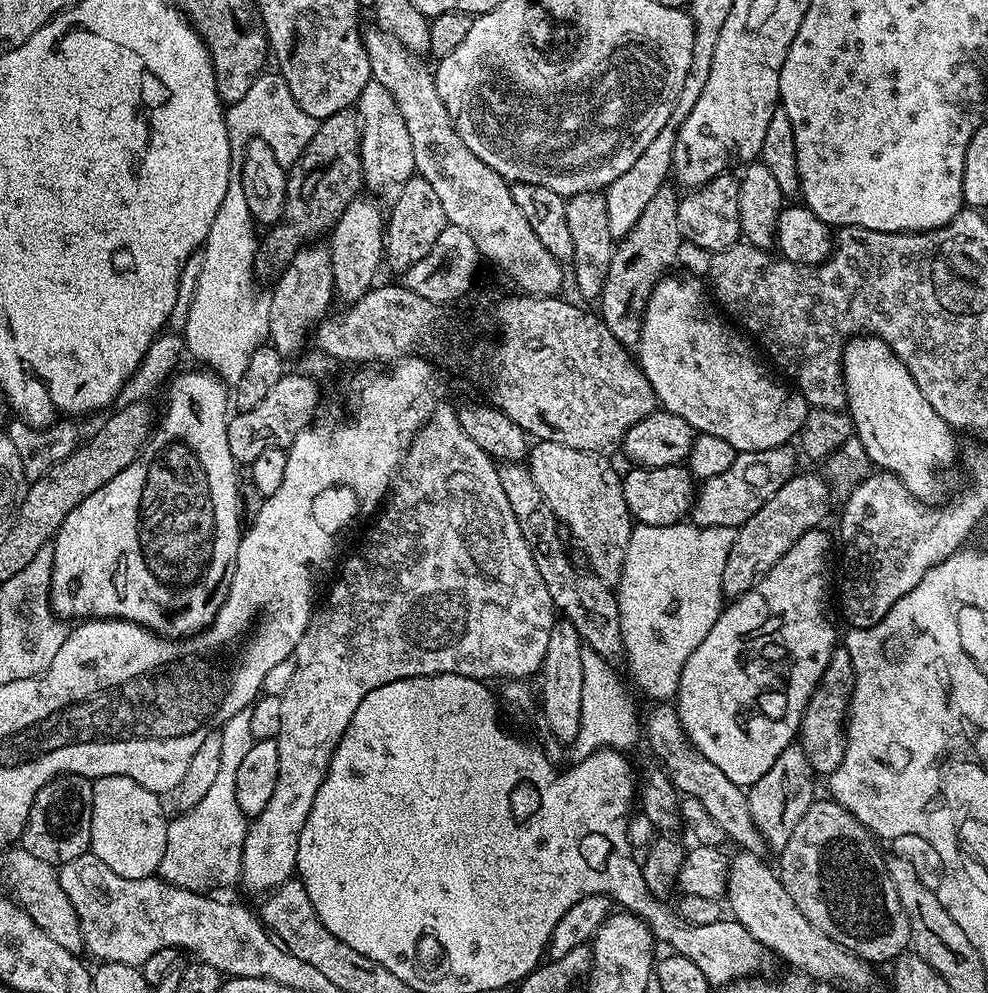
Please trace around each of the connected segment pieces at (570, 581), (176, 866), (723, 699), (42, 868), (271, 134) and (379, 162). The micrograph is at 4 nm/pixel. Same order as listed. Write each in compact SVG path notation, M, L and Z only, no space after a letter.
M501 463L499 470L502 490L510 502L510 510L514 510L514 518L518 518L518 530L522 530L526 546L530 546L530 554L534 554L534 566L538 566L538 574L542 574L546 590L550 590L553 609L560 611L561 608L564 611L563 619L573 624L581 640L591 651L598 653L603 660L615 661L615 656L619 657L624 650L615 591L593 576L591 571L579 572L572 565L572 560L560 541L561 525L550 510L546 498L542 498L538 486L534 486L534 478L527 467L523 463Z
M243 708L234 717L221 725L219 736L221 738L221 765L218 766L217 776L213 784L206 790L206 795L194 808L181 813L180 817L172 818L168 823L166 849L159 863L158 874L165 883L174 885L176 888L190 889L204 892L212 890L214 886L226 886L237 883L240 877L242 847L245 845L248 833L249 819L242 814L242 808L238 805L237 780L239 765L243 763L251 746L255 744L255 736L252 732L251 708Z
M811 528L809 532L802 534L798 538L798 542L794 542L794 546L790 546L790 550L786 550L786 554L781 560L754 587L746 594L735 597L729 603L732 605L725 612L723 609L717 615L714 626L710 626L710 634L706 634L706 638L702 638L702 642L698 642L696 649L682 661L680 688L676 691L674 697L676 717L682 722L688 741L710 762L718 766L726 774L726 777L730 778L730 781L738 785L751 786L756 784L758 778L762 778L762 774L766 774L766 770L770 770L770 766L774 766L774 762L778 762L778 754L782 754L782 750L786 750L787 747L794 744L800 730L802 714L810 702L812 691L816 688L816 683L822 678L832 653L838 647L836 628L832 625L831 614L828 613L828 591L834 588L834 580L832 584L832 564L828 561L828 555L831 552L832 540L824 533L824 530Z
M13 846L3 853L4 884L14 897L17 905L37 924L58 946L66 946L66 950L76 952L81 947L80 922L76 919L76 911L70 898L63 892L59 884L59 871L53 865L42 862L42 858L34 858L27 850Z
M276 70L261 72L254 86L250 86L250 90L246 90L246 94L238 98L238 102L227 105L226 119L232 149L243 149L250 140L264 140L270 150L274 150L274 158L278 158L278 162L285 166L296 163L310 138L314 138L318 123L313 116L306 114L306 110L298 106L298 102L294 102L290 86L286 86L286 82Z
M374 79L369 80L362 90L354 108L360 121L360 161L364 171L364 184L372 187L377 192L377 197L385 196L385 201L391 202L416 170L414 146L410 146L410 133L406 130L406 122L402 122L402 114L390 90Z

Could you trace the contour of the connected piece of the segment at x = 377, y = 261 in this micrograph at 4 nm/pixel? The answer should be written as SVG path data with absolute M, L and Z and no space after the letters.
M367 195L355 196L342 210L342 218L338 218L330 229L332 244L332 273L334 274L335 295L351 302L362 298L377 283L376 271L384 260L384 238L386 235L386 218L375 199L367 200Z

